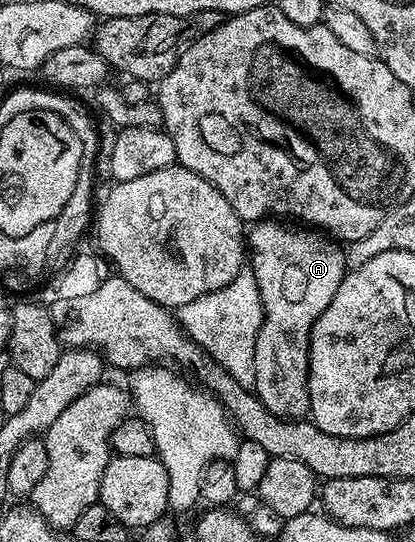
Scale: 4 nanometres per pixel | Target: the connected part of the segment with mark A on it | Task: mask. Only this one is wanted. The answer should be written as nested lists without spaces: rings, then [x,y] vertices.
[[[269,217],[263,221],[257,221],[251,224],[250,230],[246,235],[246,243],[250,248],[250,270],[253,277],[256,278],[256,284],[258,285],[258,293],[262,297],[262,309],[264,310],[264,320],[262,321],[262,325],[260,326],[260,332],[258,333],[258,337],[256,338],[256,348],[254,349],[254,357],[252,360],[254,361],[254,373],[256,374],[256,389],[255,395],[260,398],[262,401],[262,405],[266,405],[266,409],[270,409],[270,413],[274,413],[274,417],[278,417],[279,419],[286,419],[289,421],[300,421],[305,418],[311,412],[312,406],[310,405],[310,393],[308,392],[308,354],[310,353],[310,337],[312,336],[312,330],[314,329],[314,325],[318,321],[318,317],[322,317],[322,313],[326,309],[326,305],[330,305],[330,301],[334,301],[334,293],[338,293],[338,285],[342,285],[342,281],[344,280],[344,276],[346,274],[346,255],[342,250],[341,244],[339,242],[333,241],[327,234],[321,233],[316,229],[305,229],[303,226],[295,225],[296,227],[291,227],[290,224],[284,223],[288,221],[277,221],[275,218]]]

